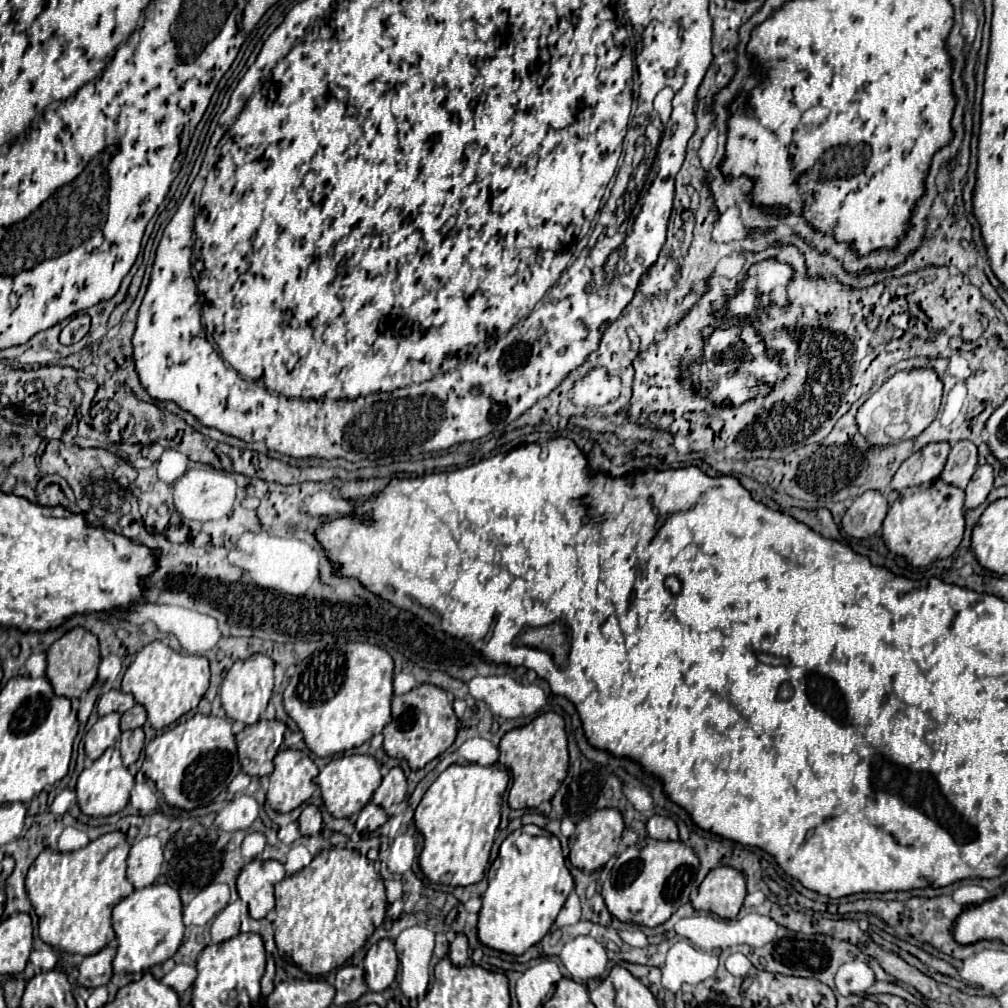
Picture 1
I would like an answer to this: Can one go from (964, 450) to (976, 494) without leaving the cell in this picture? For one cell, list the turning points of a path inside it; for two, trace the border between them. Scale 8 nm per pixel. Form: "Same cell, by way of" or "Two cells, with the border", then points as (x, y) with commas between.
Two cells, with the border (965, 489), (967, 489), (968, 484), (970, 483), (970, 480), (972, 479), (972, 476), (974, 475), (974, 472), (976, 471), (976, 468), (979, 465)

